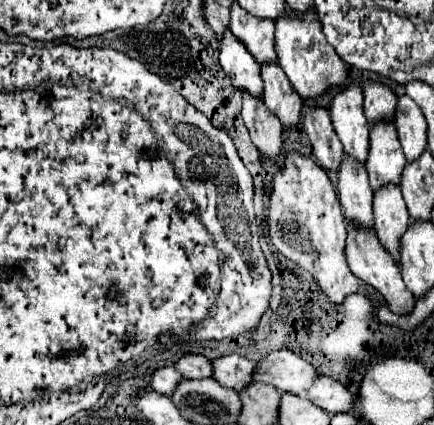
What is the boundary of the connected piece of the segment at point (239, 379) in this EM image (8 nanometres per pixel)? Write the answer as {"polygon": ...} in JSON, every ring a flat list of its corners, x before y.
{"polygon":[[228,354,228,356,216,358,210,364,212,364,212,378,226,388,242,390,252,380,254,362,250,362,238,354]]}

